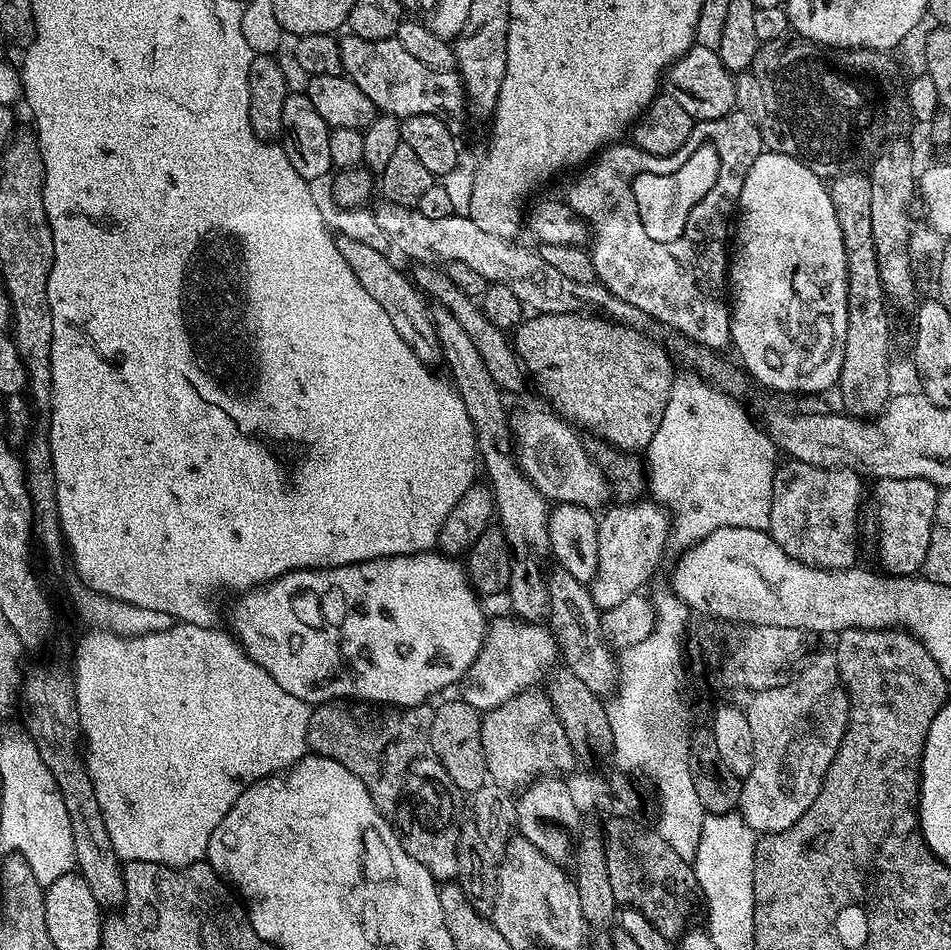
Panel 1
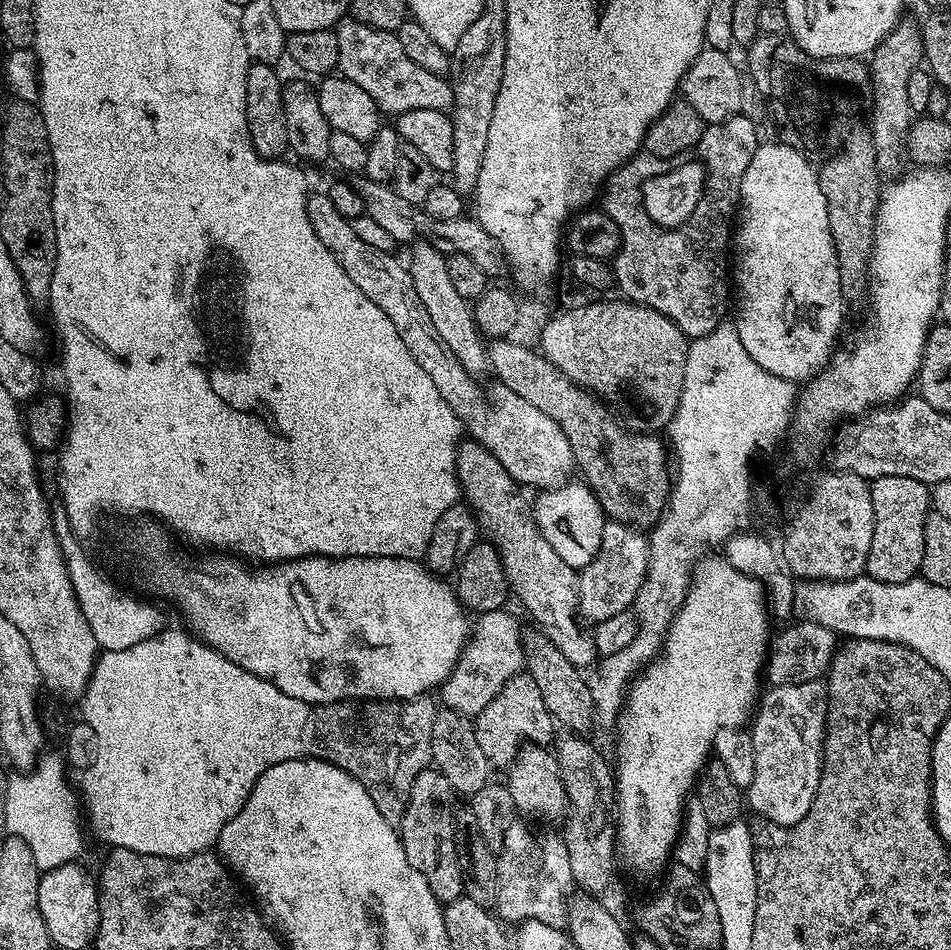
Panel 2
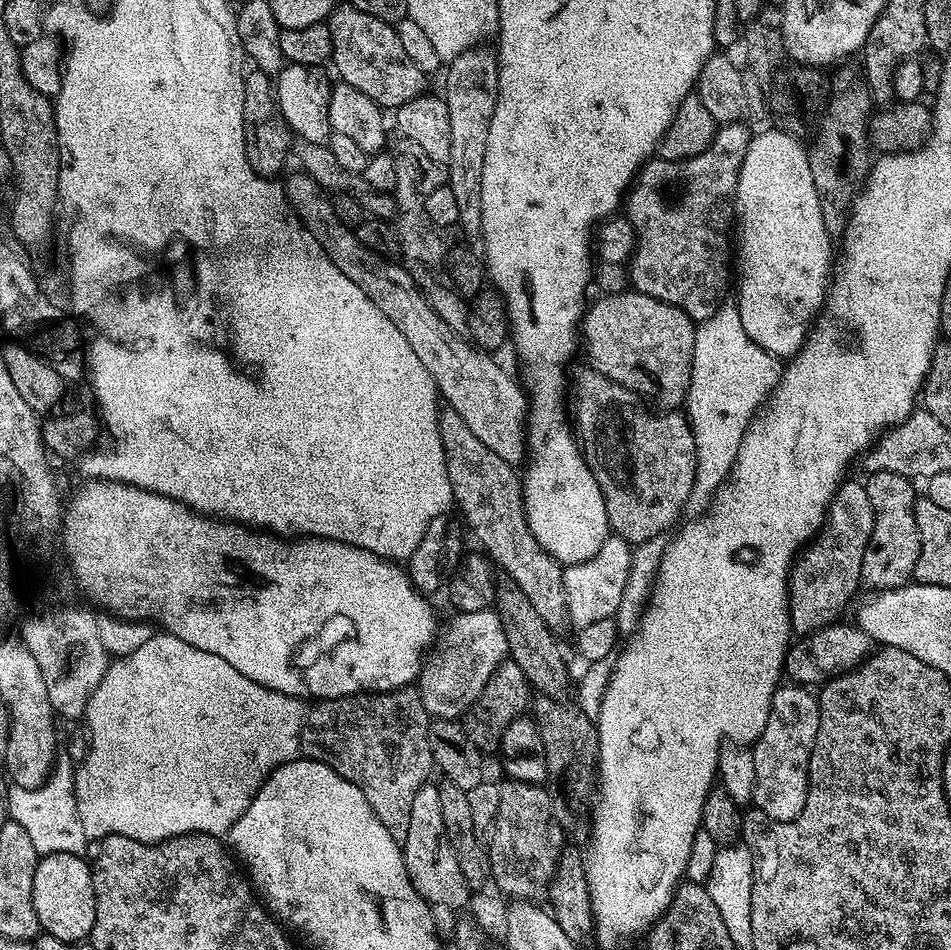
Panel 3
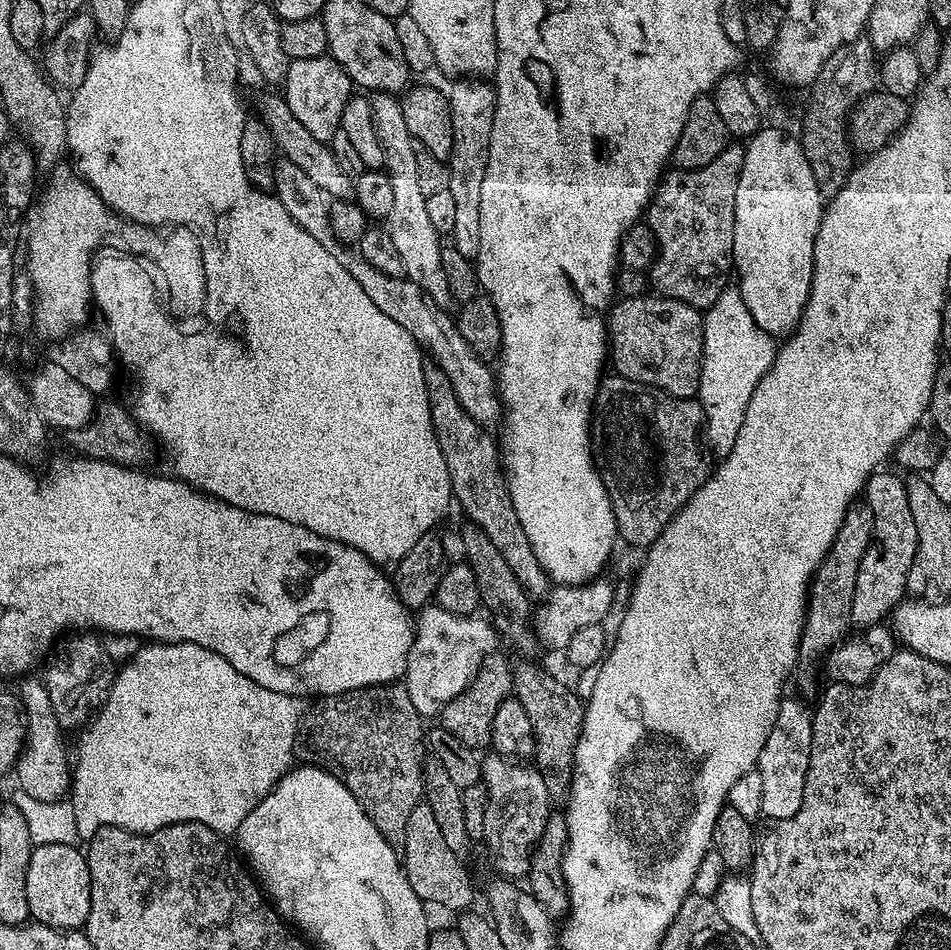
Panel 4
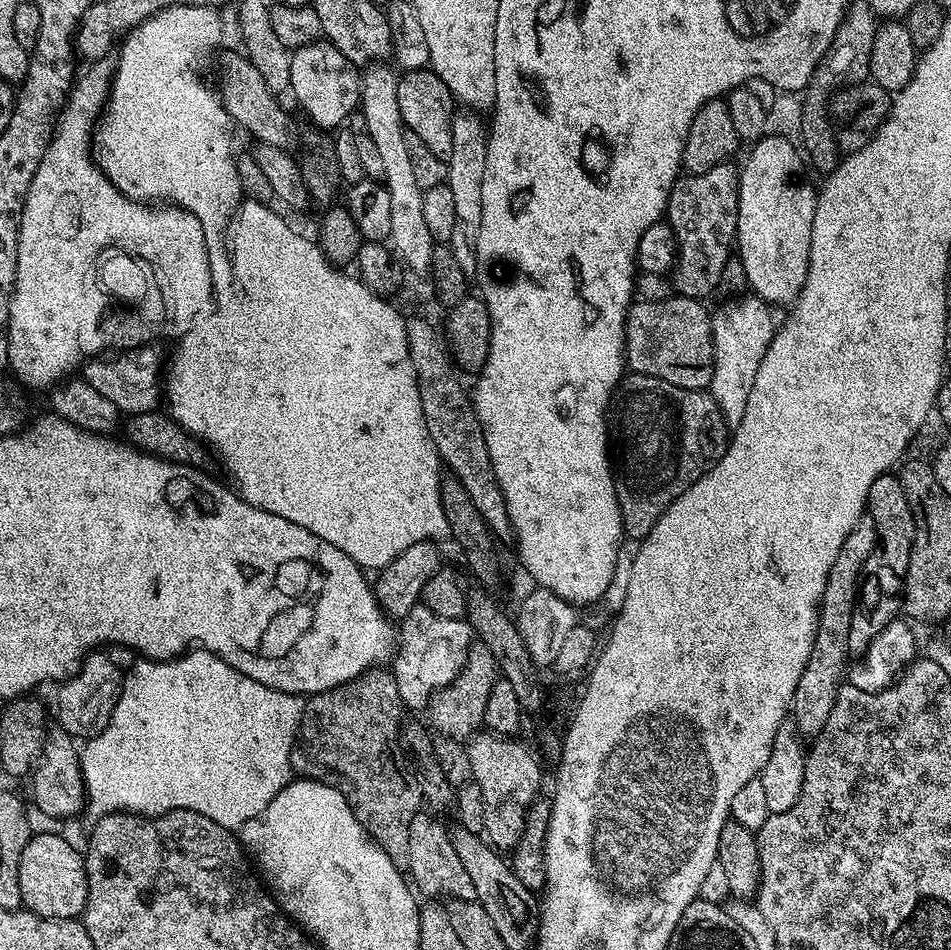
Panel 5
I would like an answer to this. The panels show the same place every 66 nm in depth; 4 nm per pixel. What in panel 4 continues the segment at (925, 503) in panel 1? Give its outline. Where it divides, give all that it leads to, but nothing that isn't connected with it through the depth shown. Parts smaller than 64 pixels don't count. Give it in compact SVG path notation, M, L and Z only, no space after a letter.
M884 471L873 472L862 493L863 503L868 504L870 514L874 514L874 530L870 546L862 558L862 566L858 566L858 582L854 590L859 610L853 611L852 624L860 630L879 625L880 615L884 611L885 615L905 599L908 571L918 550L918 526L914 526L914 514L910 514L908 485L894 473Z

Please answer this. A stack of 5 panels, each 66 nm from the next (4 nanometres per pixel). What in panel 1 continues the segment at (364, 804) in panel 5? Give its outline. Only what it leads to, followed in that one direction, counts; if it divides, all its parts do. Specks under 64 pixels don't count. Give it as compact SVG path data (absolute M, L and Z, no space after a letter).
M330 700L312 708L308 727L308 746L315 755L325 756L350 770L366 786L377 810L386 818L396 815L404 796L404 778L408 765L425 755L432 729L431 703L413 708L387 704Z

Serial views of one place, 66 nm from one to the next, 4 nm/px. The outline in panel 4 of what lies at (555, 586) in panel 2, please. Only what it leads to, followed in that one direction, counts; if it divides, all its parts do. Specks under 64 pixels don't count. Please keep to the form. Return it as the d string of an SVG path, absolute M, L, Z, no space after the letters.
M425 367L424 377L430 402L430 418L438 446L442 450L442 458L446 458L446 470L450 470L455 503L460 503L461 510L472 519L469 521L480 528L482 534L490 538L490 542L494 542L498 554L506 558L510 570L514 570L518 582L526 589L529 597L543 597L549 591L550 581L538 558L534 558L534 550L530 550L530 538L526 538L526 530L522 530L518 514L514 514L514 502L510 502L508 480L504 476L497 441L491 440L484 433L487 431L482 425L468 417L462 402L458 402L458 394L454 394L454 386L450 386L450 378L446 378L440 368Z

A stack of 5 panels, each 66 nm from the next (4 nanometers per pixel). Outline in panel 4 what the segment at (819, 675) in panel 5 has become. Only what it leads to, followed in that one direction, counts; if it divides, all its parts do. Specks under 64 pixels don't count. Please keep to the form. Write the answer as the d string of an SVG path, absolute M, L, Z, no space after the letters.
M863 502L853 503L824 561L816 566L812 582L808 585L804 629L800 635L800 655L798 660L801 665L805 664L804 669L802 669L803 667L799 669L799 672L801 671L801 693L799 692L801 697L809 698L808 696L813 695L812 697L815 697L817 695L815 664L819 660L821 663L825 653L835 648L841 640L849 635L852 613L856 604L854 590L858 582L858 566L862 566L862 558L872 541L873 530L874 514L870 514L870 506Z

